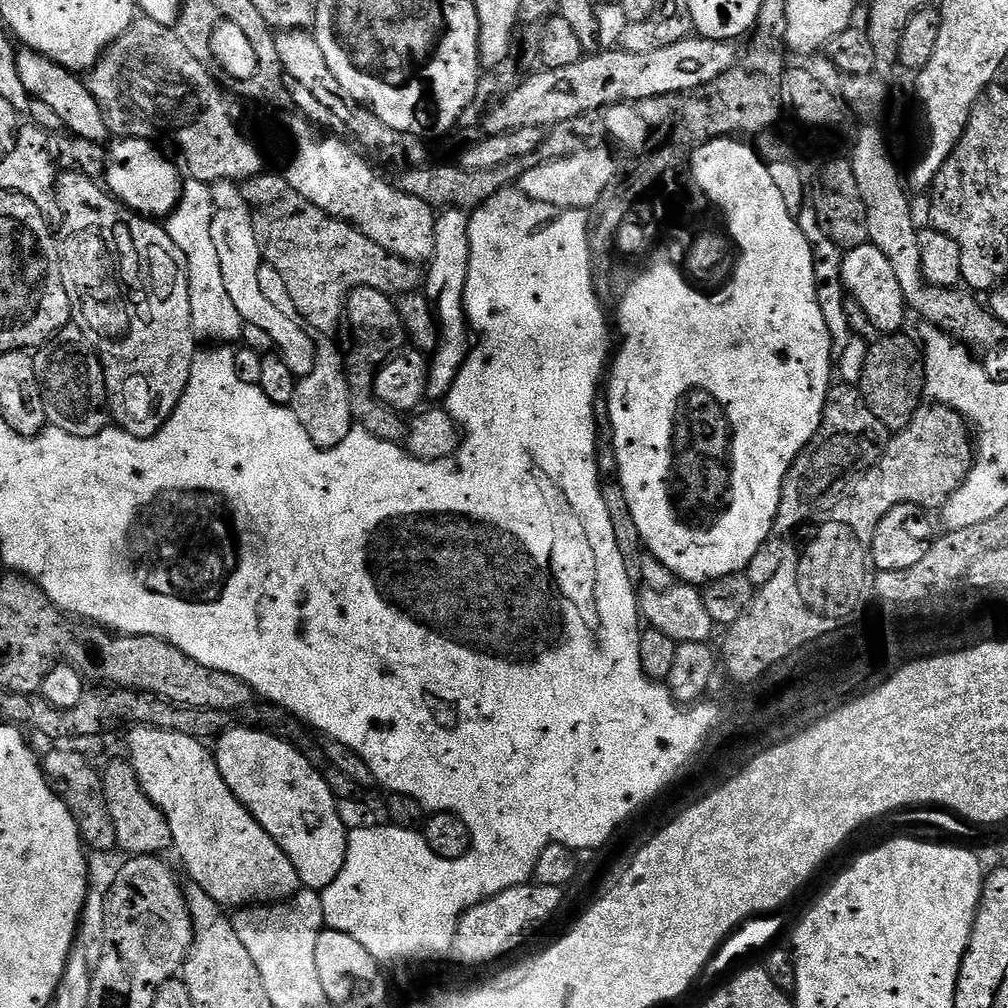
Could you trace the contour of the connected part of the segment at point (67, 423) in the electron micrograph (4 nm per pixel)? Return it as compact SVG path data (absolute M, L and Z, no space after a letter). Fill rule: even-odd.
M65 326L59 329L51 339L35 349L34 370L38 374L38 382L42 390L44 414L50 421L51 427L66 430L66 434L74 434L78 438L94 438L102 430L110 427L110 409L108 407L108 391L104 381L104 365L97 349L96 352L92 349L93 341L90 339L89 333L83 327L75 327Z

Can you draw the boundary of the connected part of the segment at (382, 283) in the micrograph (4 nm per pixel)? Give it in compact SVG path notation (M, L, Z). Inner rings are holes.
M261 174L253 176L248 187L255 192L253 203L264 206L266 213L253 217L252 225L256 228L256 237L260 239L260 250L263 259L274 266L282 274L286 286L290 290L290 298L294 298L297 313L301 317L312 319L311 327L320 334L336 334L345 323L345 304L348 296L355 288L373 287L393 298L399 298L405 292L414 292L421 287L422 272L402 258L386 252L377 242L371 241L366 234L352 227L344 220L328 216L316 205L312 205L295 191L283 175L268 176Z

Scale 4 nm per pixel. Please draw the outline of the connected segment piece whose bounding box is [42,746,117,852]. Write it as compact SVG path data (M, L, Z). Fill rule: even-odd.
M60 746L57 752L52 752L42 760L44 775L48 777L56 794L62 797L80 827L80 835L87 847L96 852L108 852L117 847L116 830L110 816L110 810L104 797L104 781L95 772L94 764L82 754L73 752L67 747Z

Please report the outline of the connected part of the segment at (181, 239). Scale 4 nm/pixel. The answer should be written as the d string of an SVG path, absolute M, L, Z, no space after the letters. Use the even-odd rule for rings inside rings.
M177 207L176 211L167 217L166 224L172 227L171 243L175 251L188 259L186 279L190 294L192 329L201 341L213 340L211 343L216 346L235 345L241 339L245 322L242 314L238 314L238 309L234 307L234 301L226 291L226 282L222 279L222 265L218 263L218 250L214 246L211 211L204 209L203 212L200 208L184 207Z

